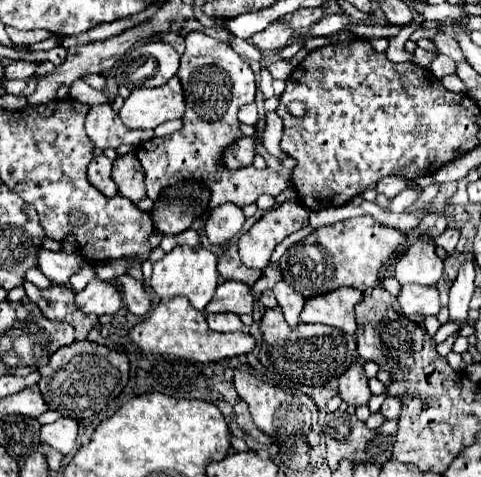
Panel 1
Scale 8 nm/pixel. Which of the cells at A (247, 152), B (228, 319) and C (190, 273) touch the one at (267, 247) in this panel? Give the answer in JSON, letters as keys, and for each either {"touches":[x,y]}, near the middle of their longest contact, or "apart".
{"A":"apart","B":"apart","C":"apart"}

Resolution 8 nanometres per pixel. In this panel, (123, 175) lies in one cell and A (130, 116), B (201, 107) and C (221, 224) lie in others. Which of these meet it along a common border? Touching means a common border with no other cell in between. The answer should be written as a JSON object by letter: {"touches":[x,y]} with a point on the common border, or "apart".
{"A":"apart","B":{"touches":[143,172]},"C":"apart"}

